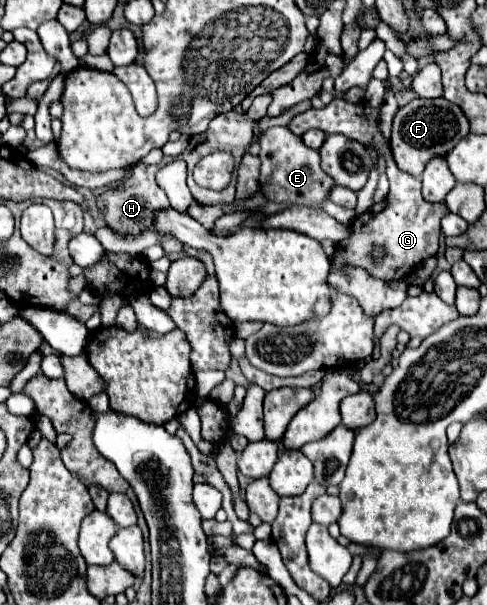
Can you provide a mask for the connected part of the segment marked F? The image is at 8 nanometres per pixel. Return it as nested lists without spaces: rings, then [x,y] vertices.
[[[418,97],[398,109],[392,125],[390,151],[400,171],[418,177],[432,157],[444,157],[468,133],[470,133],[470,121],[466,119],[466,115],[458,105],[446,101],[444,97],[440,99]]]

